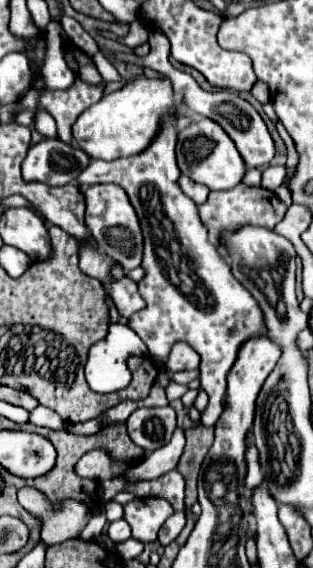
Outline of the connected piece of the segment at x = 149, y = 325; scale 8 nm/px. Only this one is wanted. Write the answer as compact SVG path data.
M167 115L165 129L159 131L155 141L141 153L129 159L115 159L115 161L101 161L93 159L91 165L77 177L77 187L87 187L95 183L117 183L125 189L129 195L129 201L133 203L133 209L137 211L141 231L143 231L143 261L141 267L145 269L143 279L137 283L141 297L145 299L147 307L139 313L131 315L129 327L143 339L149 353L167 359L173 343L183 341L189 343L199 355L201 355L201 389L209 395L209 405L201 413L201 423L207 427L213 427L223 411L223 391L225 391L225 377L229 369L235 363L237 349L243 341L255 335L265 335L263 325L263 313L253 299L253 295L231 275L229 265L219 255L217 247L209 241L207 227L201 223L197 215L197 205L181 191L179 187L179 167L175 161L175 141L177 141L177 119L173 115Z

